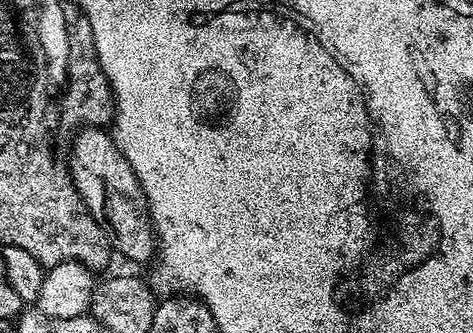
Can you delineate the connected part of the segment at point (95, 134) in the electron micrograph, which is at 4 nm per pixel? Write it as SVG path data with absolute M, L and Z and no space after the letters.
M80 128L69 148L69 167L75 189L81 194L93 218L107 229L116 253L135 264L154 261L157 256L157 233L148 215L147 196L139 185L133 166L121 154L110 131L103 128Z

